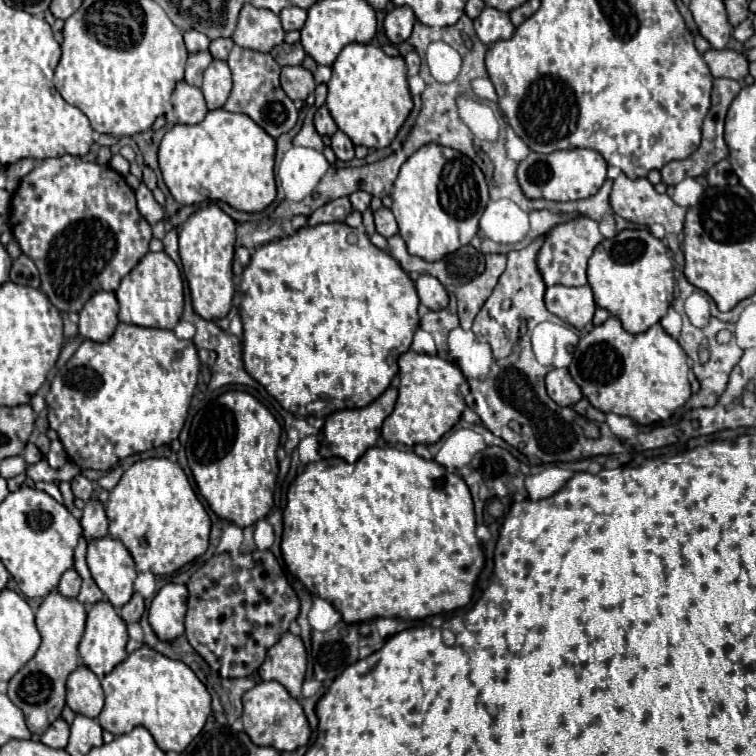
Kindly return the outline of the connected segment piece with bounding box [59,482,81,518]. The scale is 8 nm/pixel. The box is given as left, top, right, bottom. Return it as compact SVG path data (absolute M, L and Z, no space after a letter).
M61 482L59 484L59 490L63 496L64 505L67 506L67 508L77 516L77 518L79 518L79 516L81 516L81 510L77 510L77 508L73 506L75 496L72 492L71 484L69 482Z

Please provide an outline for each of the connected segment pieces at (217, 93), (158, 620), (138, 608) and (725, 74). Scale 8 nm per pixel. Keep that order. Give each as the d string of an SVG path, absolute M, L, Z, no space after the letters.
M213 60L209 64L209 68L205 70L205 78L203 78L203 86L201 86L207 108L209 110L223 108L225 100L231 94L231 88L233 88L233 84L231 84L231 72L229 72L227 62Z
M165 584L149 606L149 624L159 640L173 642L185 634L183 620L187 610L187 588L183 584Z
M133 594L131 602L127 602L127 604L119 610L119 616L121 616L127 624L129 624L129 622L139 622L139 618L141 618L143 610L145 610L143 598L141 598L141 596L137 596L137 594Z
M707 50L703 58L715 78L743 80L749 74L749 60L735 50Z

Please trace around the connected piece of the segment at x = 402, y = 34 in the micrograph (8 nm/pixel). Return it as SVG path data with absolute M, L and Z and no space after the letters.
M409 6L391 8L391 12L387 12L387 16L385 16L385 34L387 34L389 42L395 46L405 42L413 32L415 20L417 18Z

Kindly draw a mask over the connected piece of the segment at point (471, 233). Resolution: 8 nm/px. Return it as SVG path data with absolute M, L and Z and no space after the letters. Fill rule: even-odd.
M427 144L407 158L399 170L391 196L391 212L395 214L399 236L405 240L407 250L429 262L441 260L469 244L477 236L481 212L489 202L481 168L465 154L441 144Z

